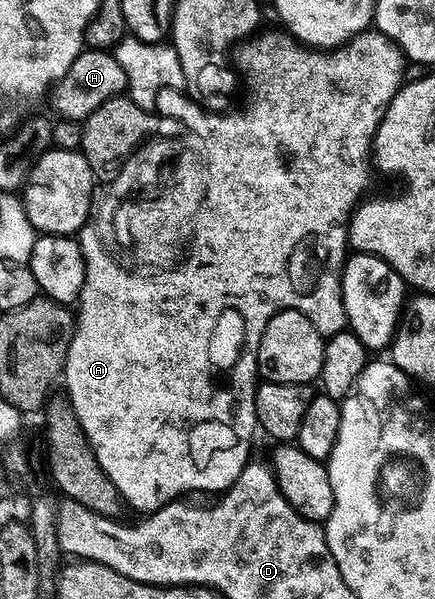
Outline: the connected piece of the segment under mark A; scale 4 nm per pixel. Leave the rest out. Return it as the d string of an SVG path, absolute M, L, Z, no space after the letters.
M375 29L355 35L349 43L343 43L335 49L306 47L296 42L291 35L277 31L269 35L257 34L239 44L239 70L244 70L257 87L256 100L241 115L211 115L203 111L194 100L187 99L183 90L162 89L162 93L158 93L155 114L160 117L165 115L173 124L181 119L189 122L196 127L196 131L200 131L200 135L204 135L204 143L208 143L214 168L212 191L208 191L208 209L176 211L176 215L172 215L172 211L140 211L140 179L120 179L113 174L104 192L101 195L99 192L93 198L88 220L78 232L78 242L84 254L84 288L80 290L78 310L75 312L76 328L70 341L62 383L68 386L66 398L72 403L74 413L92 446L94 457L98 457L98 465L102 465L106 477L114 481L125 504L131 510L133 507L136 511L144 511L140 513L151 513L179 500L183 491L223 493L249 463L252 438L258 435L254 409L254 393L258 382L256 354L270 317L280 311L297 311L306 316L314 329L318 329L318 333L325 337L336 335L348 327L346 309L340 302L340 276L349 250L347 222L365 194L363 191L368 167L370 171L372 138L376 135L384 110L402 86L400 74L404 71L406 56L391 39Z

